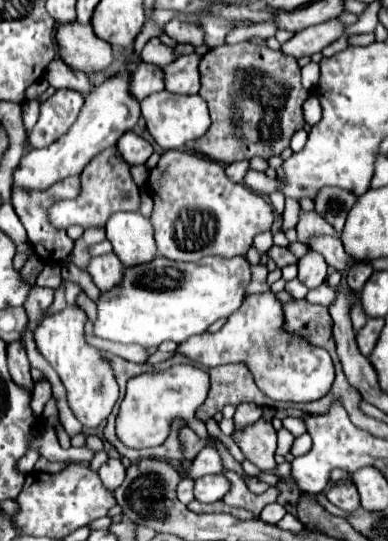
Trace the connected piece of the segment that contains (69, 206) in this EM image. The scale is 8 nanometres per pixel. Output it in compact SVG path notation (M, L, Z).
M117 147L101 151L85 169L81 171L81 195L71 201L59 201L49 209L49 221L57 229L67 229L69 225L105 227L107 219L117 211L137 211L139 209L139 187L131 179L129 165L119 155Z

